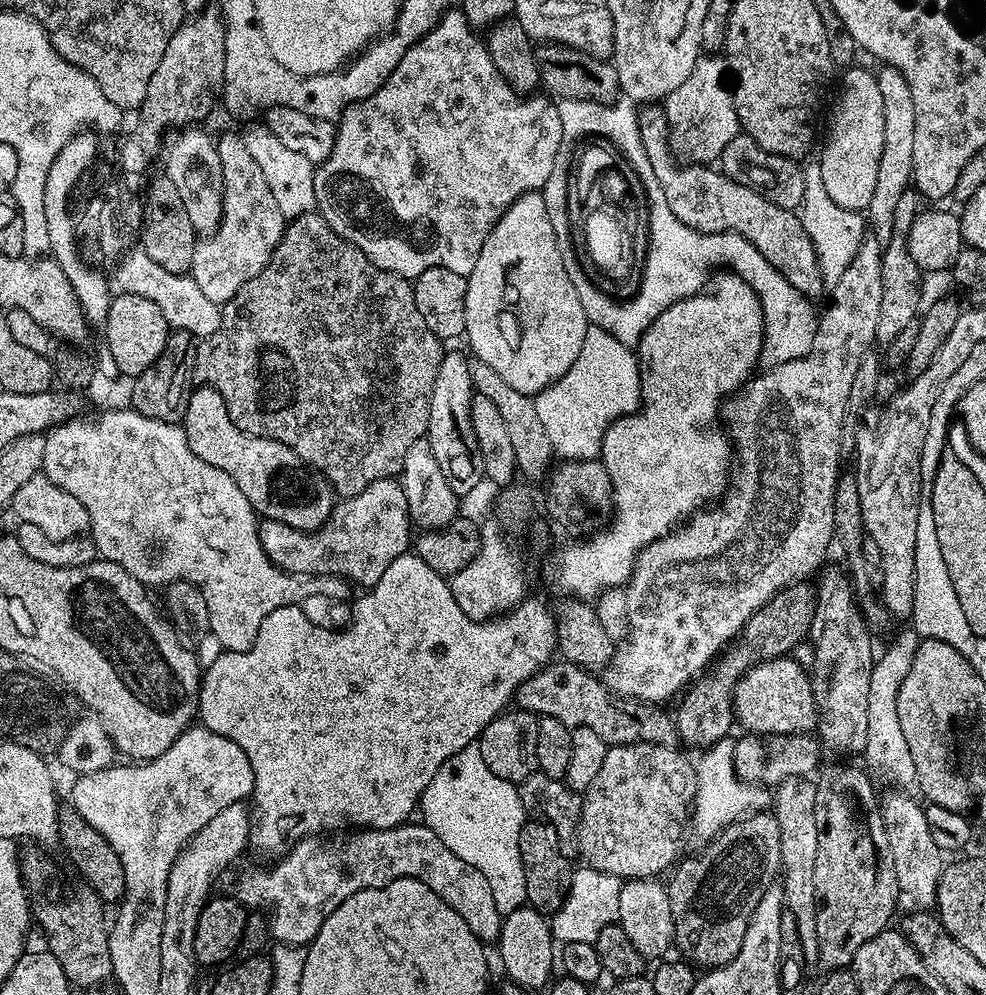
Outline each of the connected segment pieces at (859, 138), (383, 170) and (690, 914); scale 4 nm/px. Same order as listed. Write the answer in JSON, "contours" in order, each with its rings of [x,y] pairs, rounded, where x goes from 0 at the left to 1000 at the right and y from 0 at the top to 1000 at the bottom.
{"contours":[[[[865,66],[855,71],[854,88],[844,113],[844,122],[840,125],[840,138],[836,141],[836,150],[832,153],[830,164],[834,175],[834,187],[838,187],[838,195],[852,210],[863,213],[877,212],[890,181],[890,164],[895,157],[896,136],[898,135],[898,119],[896,118],[895,92],[890,87],[887,73],[873,66]]],[[[455,10],[442,21],[442,25],[434,33],[422,40],[412,54],[408,54],[408,62],[400,66],[396,78],[375,98],[357,105],[345,117],[341,125],[341,143],[335,159],[331,159],[318,173],[319,212],[344,237],[349,237],[375,263],[379,263],[387,271],[399,273],[405,277],[420,279],[428,275],[428,271],[451,269],[460,271],[460,275],[476,277],[485,264],[485,255],[489,255],[489,243],[501,231],[501,227],[513,215],[513,211],[525,199],[535,193],[547,193],[552,188],[554,179],[558,179],[558,171],[562,171],[564,161],[570,156],[573,141],[570,139],[570,119],[566,119],[564,105],[555,95],[528,95],[522,92],[505,74],[505,66],[501,66],[501,58],[497,58],[494,43],[485,37],[484,29],[475,23],[470,11]]],[[[772,814],[756,820],[754,824],[746,824],[740,830],[736,830],[733,836],[729,836],[729,838],[722,841],[713,851],[714,853],[711,856],[706,856],[703,860],[695,859],[685,869],[684,875],[681,877],[681,880],[683,879],[682,885],[676,885],[675,891],[680,903],[680,919],[684,923],[684,949],[687,954],[690,952],[689,960],[707,974],[721,975],[736,971],[746,962],[748,955],[753,955],[753,942],[757,939],[757,931],[761,927],[761,919],[765,919],[765,911],[769,911],[769,907],[773,907],[773,898],[777,898],[779,891],[788,883],[791,876],[791,831],[782,815]]]]}

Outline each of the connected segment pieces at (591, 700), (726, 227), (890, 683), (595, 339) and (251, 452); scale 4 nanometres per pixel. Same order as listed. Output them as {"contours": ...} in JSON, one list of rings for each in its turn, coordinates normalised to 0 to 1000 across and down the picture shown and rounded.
{"contours":[[[[567,666],[549,671],[533,685],[529,685],[529,689],[523,694],[521,701],[521,708],[524,713],[539,716],[545,721],[566,722],[566,726],[570,726],[575,732],[597,732],[602,734],[602,738],[606,738],[606,742],[611,742],[611,746],[615,746],[619,750],[627,748],[675,748],[682,750],[687,747],[685,723],[678,717],[676,720],[669,708],[626,702],[613,690],[605,680],[603,683],[600,680],[603,678],[597,674],[587,671],[584,667]]],[[[650,108],[647,127],[651,145],[655,147],[655,157],[659,159],[659,167],[663,167],[663,179],[667,179],[675,195],[676,206],[680,211],[684,211],[688,223],[700,227],[706,233],[741,233],[743,238],[749,240],[752,237],[757,244],[764,245],[771,252],[768,253],[770,260],[789,270],[810,293],[820,299],[829,299],[835,293],[837,296],[836,276],[826,251],[826,243],[822,243],[817,227],[804,210],[785,207],[785,203],[773,199],[773,195],[765,195],[765,191],[744,183],[725,168],[687,161],[677,145],[677,117],[672,108]]],[[[928,633],[913,635],[905,648],[897,656],[887,660],[887,667],[882,681],[881,695],[881,741],[878,742],[875,763],[880,763],[879,771],[889,781],[899,783],[913,794],[921,794],[929,787],[927,762],[923,762],[923,750],[919,750],[919,741],[915,739],[915,729],[911,727],[911,693],[913,686],[923,677],[923,665],[931,653],[934,638]]],[[[596,329],[590,352],[582,368],[543,399],[546,420],[558,439],[561,455],[569,463],[602,462],[609,457],[613,437],[625,422],[640,417],[649,409],[649,364],[638,347],[627,344],[623,336]]],[[[199,388],[192,393],[185,429],[193,452],[197,452],[197,456],[201,460],[205,460],[205,464],[213,464],[213,468],[221,468],[221,472],[233,476],[233,480],[237,480],[241,492],[245,492],[245,496],[249,496],[256,512],[267,522],[286,525],[303,535],[318,535],[337,520],[339,495],[336,486],[318,476],[312,467],[305,464],[302,456],[298,456],[298,452],[286,448],[286,444],[274,440],[262,440],[241,432],[241,428],[237,428],[237,424],[229,412],[229,404],[225,404],[225,396],[221,396],[221,392],[210,388]]]]}

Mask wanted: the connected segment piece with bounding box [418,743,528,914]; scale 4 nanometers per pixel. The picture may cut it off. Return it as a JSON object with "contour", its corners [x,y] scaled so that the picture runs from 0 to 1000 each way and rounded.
{"contour":[[[486,747],[475,748],[444,770],[444,778],[436,782],[436,790],[432,790],[428,798],[424,816],[430,819],[427,820],[429,828],[444,838],[444,846],[448,846],[456,858],[465,858],[473,870],[481,870],[481,874],[497,886],[501,911],[505,911],[508,919],[532,912],[533,878],[529,874],[525,842],[533,827],[533,817],[527,793],[497,778]]]}

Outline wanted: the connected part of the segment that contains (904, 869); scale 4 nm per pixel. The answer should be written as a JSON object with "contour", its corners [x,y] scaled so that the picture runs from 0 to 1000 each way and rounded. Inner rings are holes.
{"contour":[[[905,794],[901,801],[892,804],[892,817],[903,846],[903,858],[907,858],[907,878],[911,878],[914,897],[934,914],[945,915],[949,912],[949,891],[959,871],[959,860],[947,842],[943,842],[937,812],[934,805],[929,804],[924,804],[916,795]]]}

